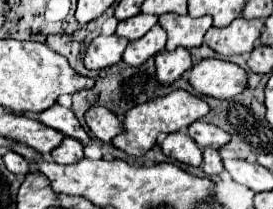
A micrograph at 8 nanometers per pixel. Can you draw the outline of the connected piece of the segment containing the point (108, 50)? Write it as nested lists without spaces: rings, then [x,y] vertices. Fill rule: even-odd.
[[[117,35],[95,37],[91,41],[87,53],[85,53],[85,59],[83,59],[85,67],[87,69],[105,69],[105,67],[111,67],[111,65],[119,63],[127,43],[129,43],[127,39],[121,39]]]

